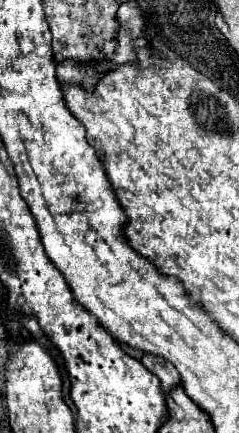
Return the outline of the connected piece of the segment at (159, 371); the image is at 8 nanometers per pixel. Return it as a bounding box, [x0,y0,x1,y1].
[142,353,180,393]

